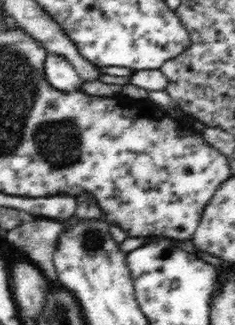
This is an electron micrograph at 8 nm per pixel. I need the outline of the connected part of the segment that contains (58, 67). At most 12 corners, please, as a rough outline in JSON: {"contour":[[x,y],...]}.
{"contour":[[61,55],[46,56],[48,83],[64,93],[80,88],[74,66]]}

